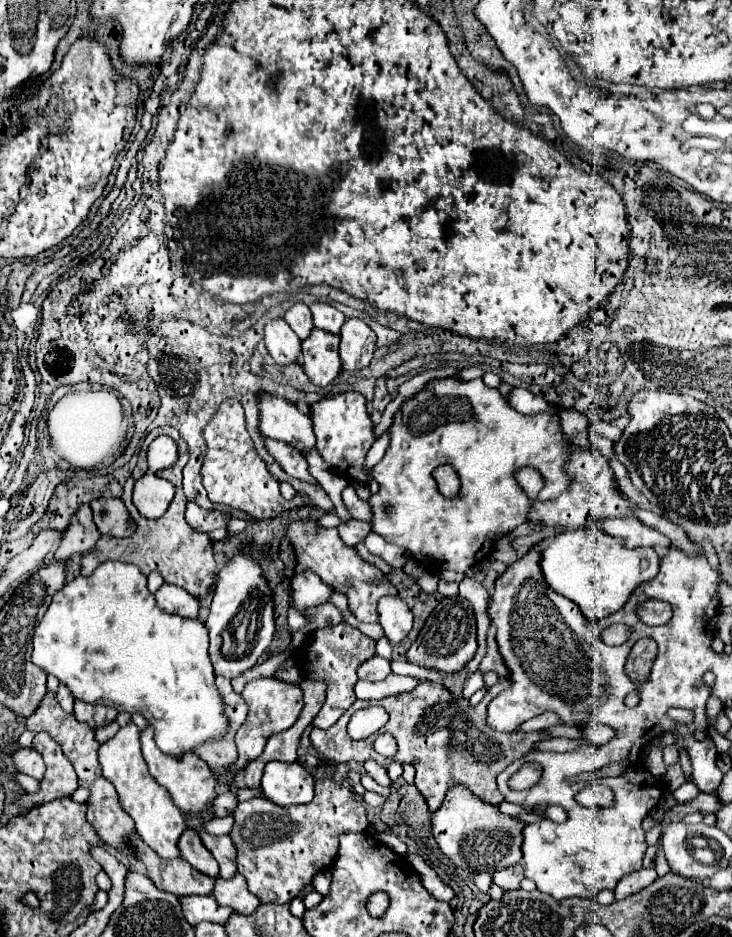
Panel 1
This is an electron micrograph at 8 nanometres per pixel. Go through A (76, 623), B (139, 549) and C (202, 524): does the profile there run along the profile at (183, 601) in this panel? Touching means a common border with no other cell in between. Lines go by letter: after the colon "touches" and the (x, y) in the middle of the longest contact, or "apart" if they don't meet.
A: touches (171, 612)
B: touches (184, 589)
C: apart

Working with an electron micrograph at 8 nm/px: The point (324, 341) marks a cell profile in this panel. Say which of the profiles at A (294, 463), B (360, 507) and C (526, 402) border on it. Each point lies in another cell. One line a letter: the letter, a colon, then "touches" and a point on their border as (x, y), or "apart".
A: apart
B: apart
C: apart

